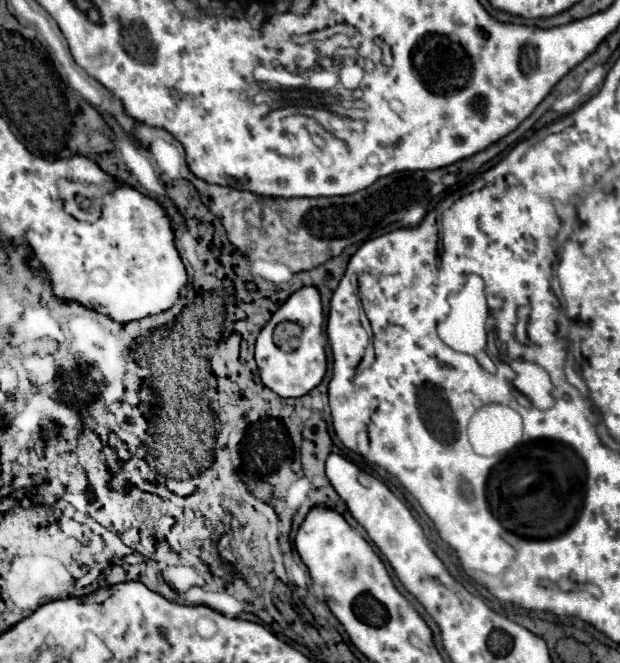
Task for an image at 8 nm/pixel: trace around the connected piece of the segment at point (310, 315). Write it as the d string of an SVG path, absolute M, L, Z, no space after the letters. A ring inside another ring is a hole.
M308 285L308 287L302 287L302 289L298 289L296 293L292 293L292 295L288 297L288 301L272 315L272 319L264 325L264 329L262 329L260 335L258 335L258 341L256 341L256 363L258 363L258 369L260 369L260 379L262 379L262 383L264 383L266 387L274 389L276 393L280 393L280 397L302 397L302 395L306 395L308 391L312 391L316 385L320 385L320 381L323 380L326 374L325 344L327 337L324 325L325 316L324 311L322 311L322 301L320 301L318 289L312 287L312 285ZM280 321L290 321L288 327L292 327L292 329L296 329L296 325L300 325L300 327L304 329L304 333L302 333L302 345L300 345L296 351L292 351L292 353L284 353L282 349L278 349L278 347L274 345L274 339L276 339L276 341L280 339L280 325L278 325Z

